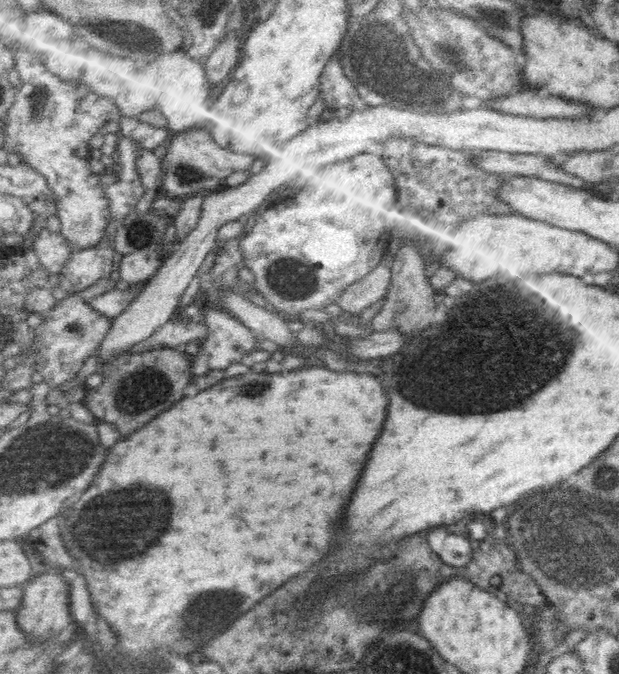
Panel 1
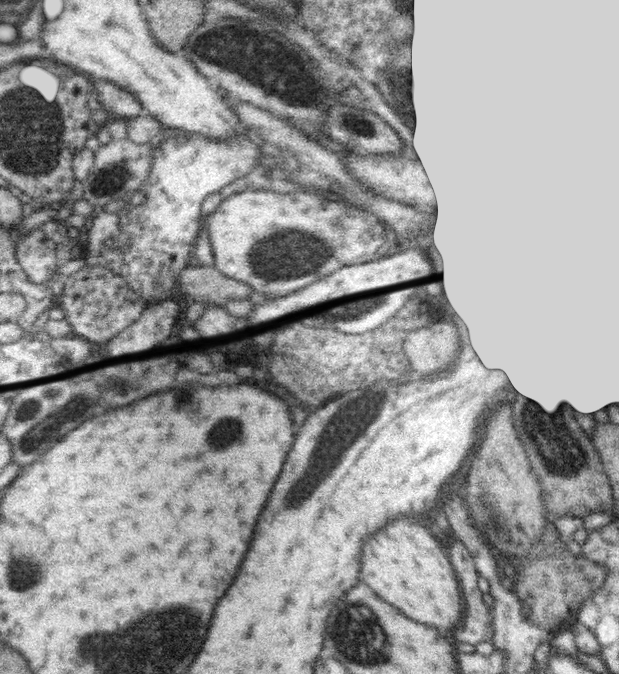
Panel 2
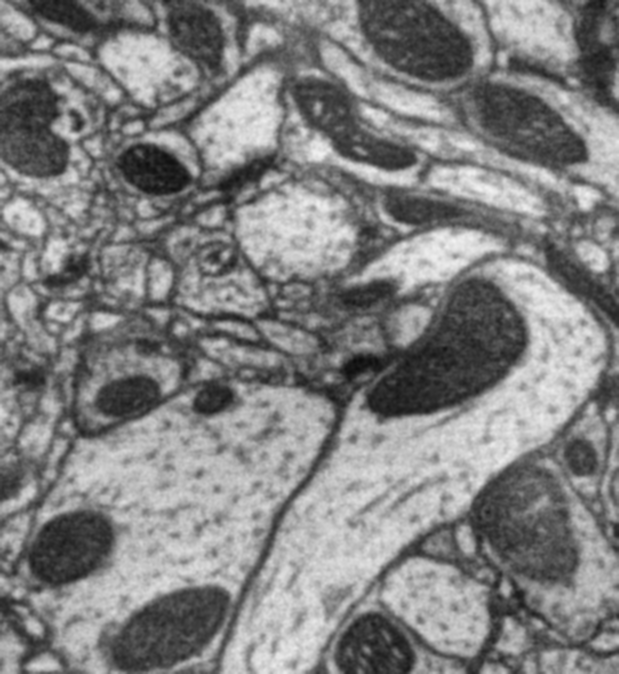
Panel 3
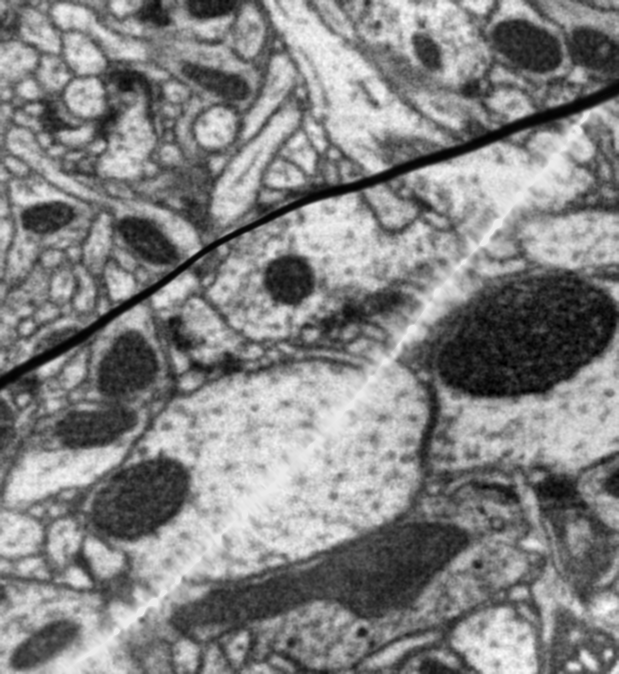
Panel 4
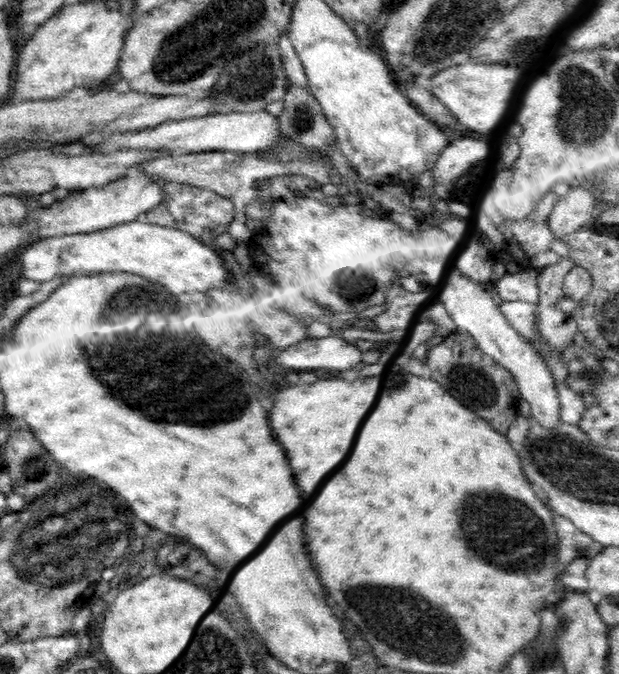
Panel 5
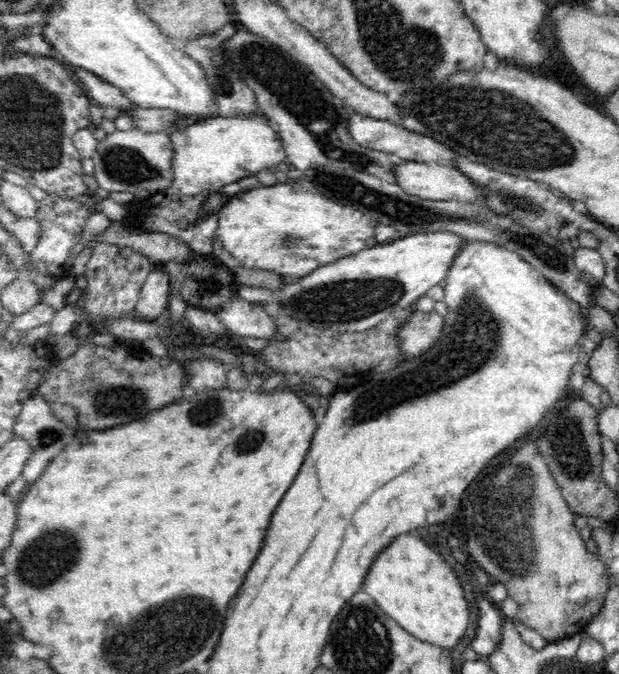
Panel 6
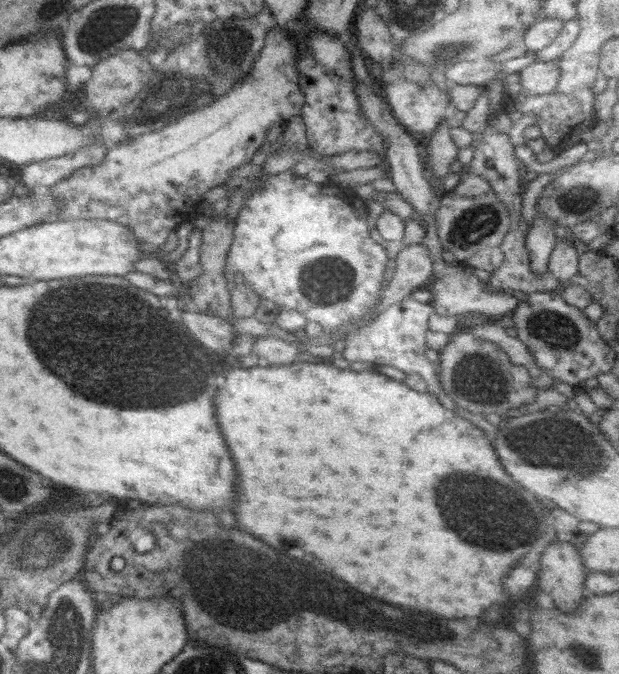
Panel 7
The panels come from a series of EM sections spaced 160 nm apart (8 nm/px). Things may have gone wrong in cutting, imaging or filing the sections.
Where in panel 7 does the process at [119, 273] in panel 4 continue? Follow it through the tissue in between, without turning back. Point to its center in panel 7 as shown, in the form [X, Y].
[513, 274]

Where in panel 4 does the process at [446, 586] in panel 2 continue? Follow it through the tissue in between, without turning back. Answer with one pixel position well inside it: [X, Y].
[499, 643]

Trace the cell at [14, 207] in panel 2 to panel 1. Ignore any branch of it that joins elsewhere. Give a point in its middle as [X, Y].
[54, 250]

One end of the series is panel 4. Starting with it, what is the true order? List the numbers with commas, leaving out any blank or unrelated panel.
4, 7, 1, 5, 3, 6, 2

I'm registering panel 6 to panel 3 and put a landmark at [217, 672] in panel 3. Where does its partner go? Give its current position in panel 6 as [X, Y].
[224, 669]

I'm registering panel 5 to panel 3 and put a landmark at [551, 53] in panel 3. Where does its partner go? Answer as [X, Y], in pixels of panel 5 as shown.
[78, 56]

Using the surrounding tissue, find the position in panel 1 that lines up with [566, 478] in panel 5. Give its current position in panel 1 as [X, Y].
[33, 479]

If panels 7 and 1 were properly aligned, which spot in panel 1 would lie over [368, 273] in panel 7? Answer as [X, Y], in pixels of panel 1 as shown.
[255, 276]

